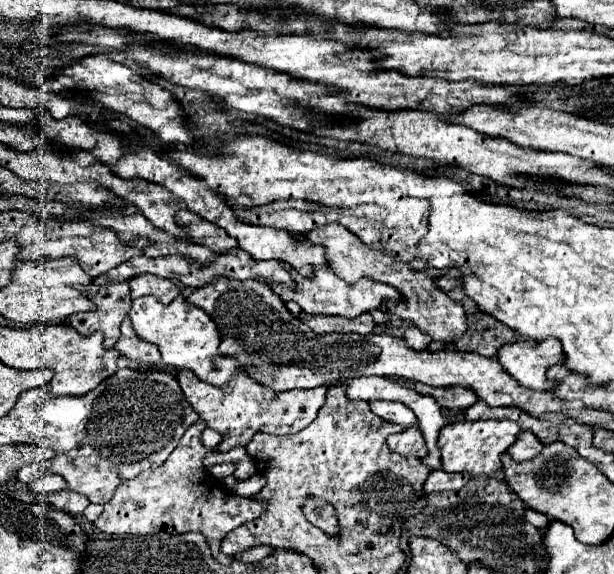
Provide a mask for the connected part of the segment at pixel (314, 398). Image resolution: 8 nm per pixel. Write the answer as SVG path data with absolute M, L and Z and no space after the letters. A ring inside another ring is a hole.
M242 369L236 375L236 381L224 389L216 389L204 381L200 381L194 373L180 371L178 383L184 391L184 397L192 405L192 409L208 423L210 429L222 435L222 443L218 445L220 451L228 451L236 445L246 445L256 431L266 431L272 435L288 435L304 429L312 423L318 409L324 405L324 395L328 387L316 387L310 391L286 391L276 393L272 389L264 389L264 385L256 385L252 377L244 375Z

